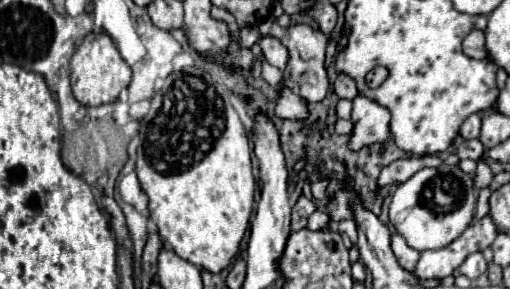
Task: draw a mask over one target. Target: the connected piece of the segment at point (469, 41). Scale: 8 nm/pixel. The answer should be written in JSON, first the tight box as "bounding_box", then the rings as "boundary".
{"bounding_box":[463,30,487,58],"boundary":[[[473,30],[463,40],[463,54],[469,58],[487,58],[485,52],[485,36],[481,30]]]}

